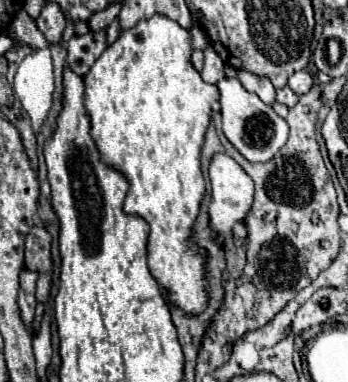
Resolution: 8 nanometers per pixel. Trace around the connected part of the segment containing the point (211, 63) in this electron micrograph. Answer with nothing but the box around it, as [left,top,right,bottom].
[200,45,224,83]

